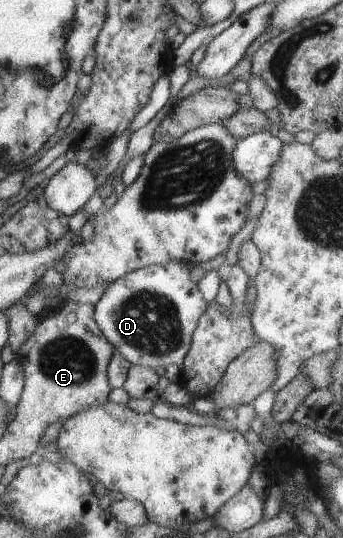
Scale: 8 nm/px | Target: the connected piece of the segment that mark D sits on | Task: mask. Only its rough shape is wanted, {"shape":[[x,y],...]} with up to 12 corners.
{"shape":[[151,265],[94,306],[131,365],[181,367],[206,312],[191,265]]}

